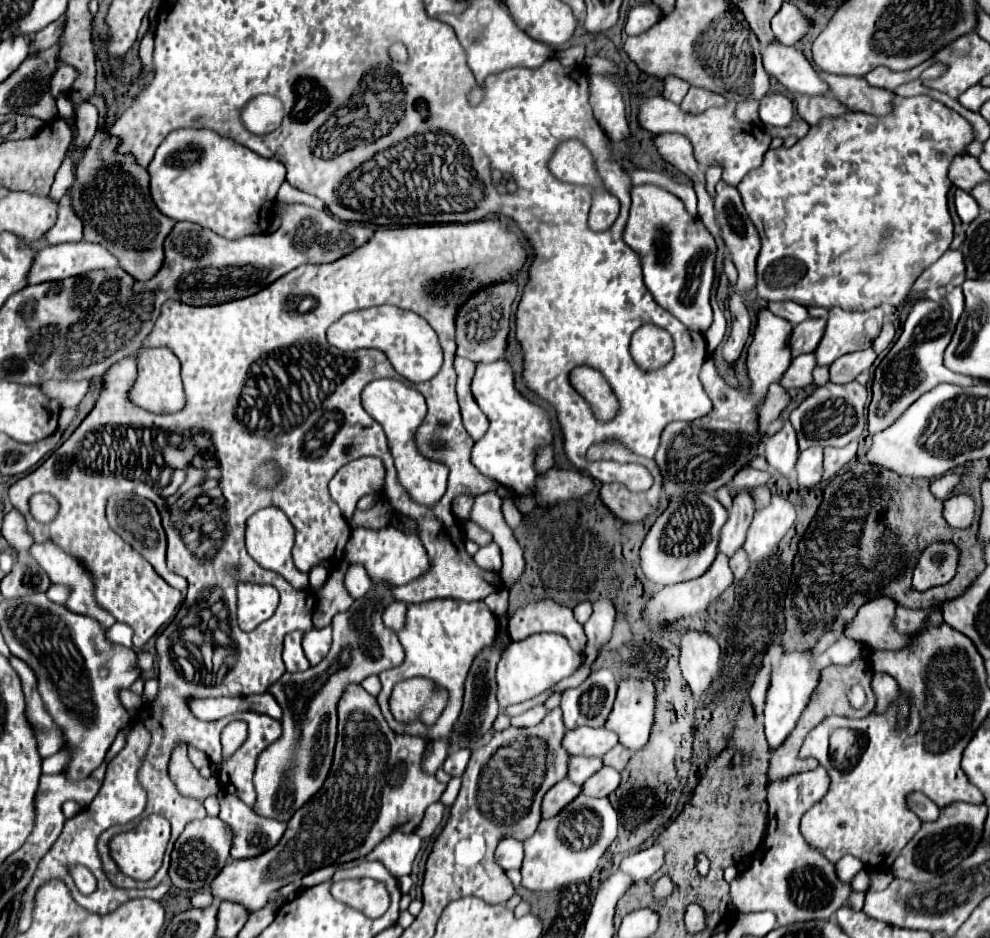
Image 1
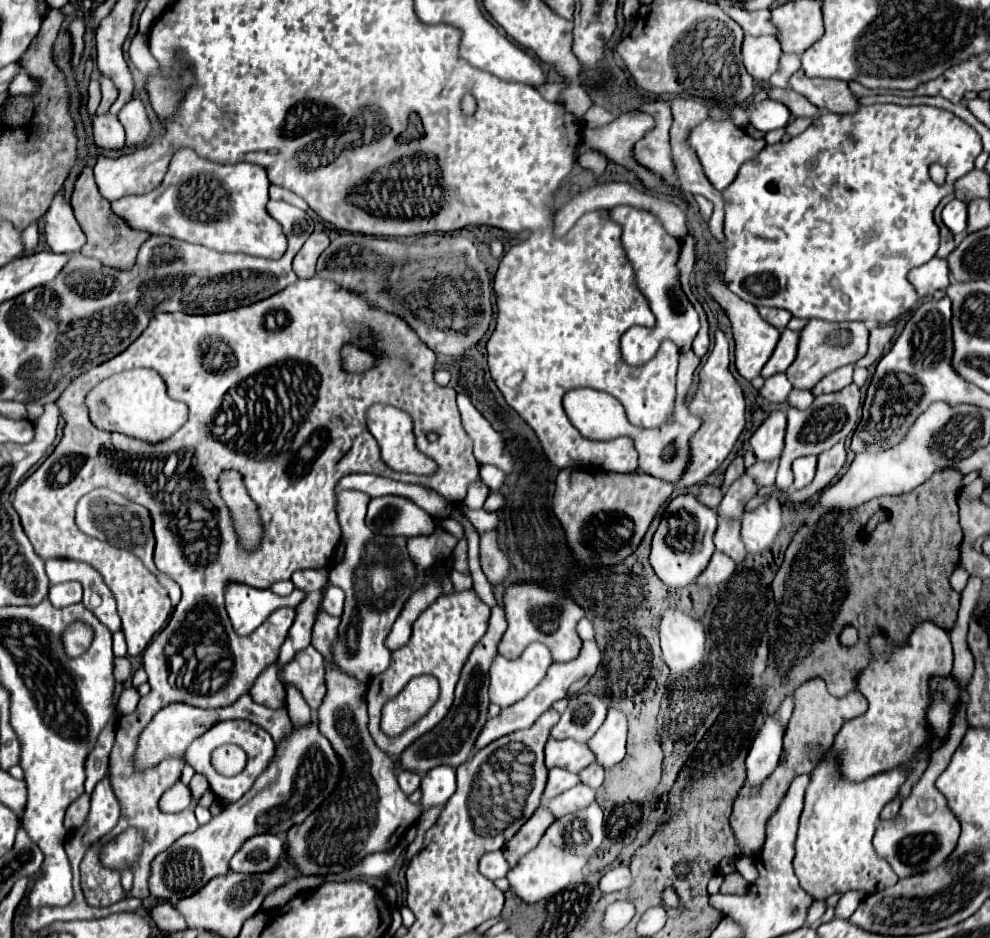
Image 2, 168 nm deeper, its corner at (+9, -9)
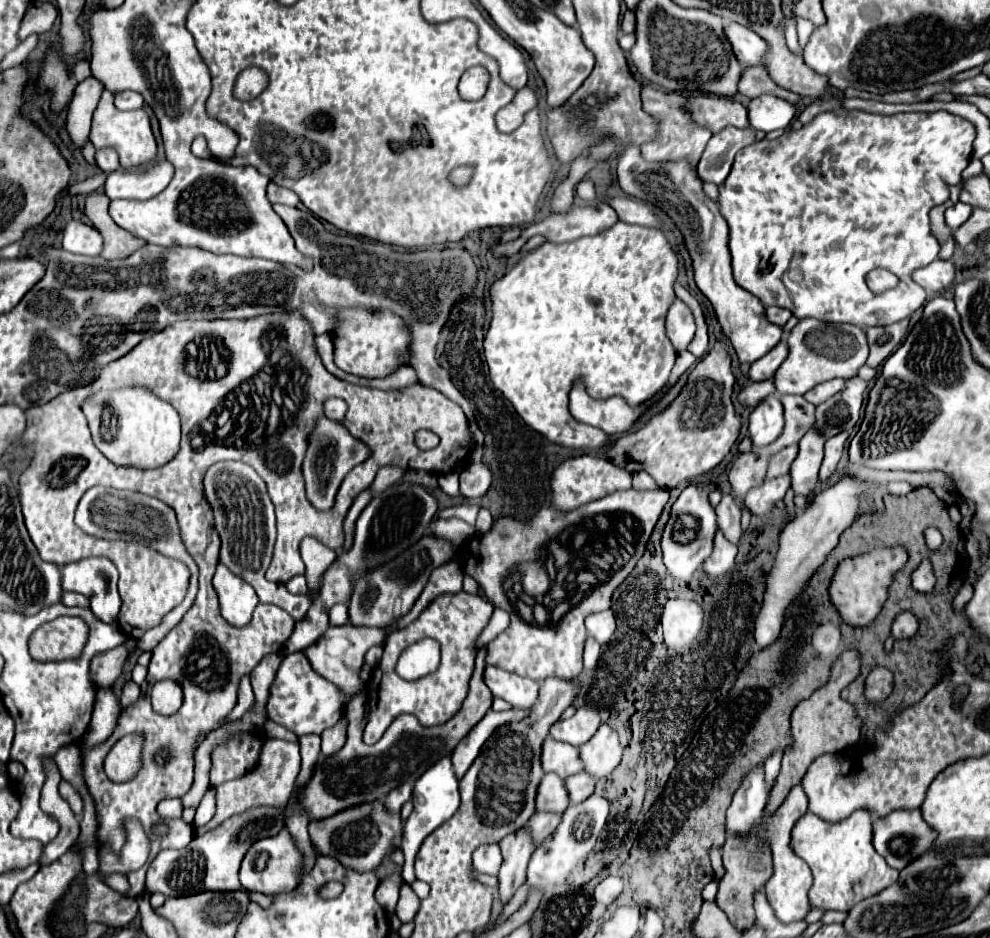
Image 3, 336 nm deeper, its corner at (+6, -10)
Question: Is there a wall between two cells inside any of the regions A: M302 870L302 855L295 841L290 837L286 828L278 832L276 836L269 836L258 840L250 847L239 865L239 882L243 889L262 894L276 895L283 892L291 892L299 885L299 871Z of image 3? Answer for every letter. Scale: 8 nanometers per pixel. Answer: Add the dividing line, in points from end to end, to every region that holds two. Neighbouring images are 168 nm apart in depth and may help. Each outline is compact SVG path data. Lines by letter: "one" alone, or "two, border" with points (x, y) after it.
A: one

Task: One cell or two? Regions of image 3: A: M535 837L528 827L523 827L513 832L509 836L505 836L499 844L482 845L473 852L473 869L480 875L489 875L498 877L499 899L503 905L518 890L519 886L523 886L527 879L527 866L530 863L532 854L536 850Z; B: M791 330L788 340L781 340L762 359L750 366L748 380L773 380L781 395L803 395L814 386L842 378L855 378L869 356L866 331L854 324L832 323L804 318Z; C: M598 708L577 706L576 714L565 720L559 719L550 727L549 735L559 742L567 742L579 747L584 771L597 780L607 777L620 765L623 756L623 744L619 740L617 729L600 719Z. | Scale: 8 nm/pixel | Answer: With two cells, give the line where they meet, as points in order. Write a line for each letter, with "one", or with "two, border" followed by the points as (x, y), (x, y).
A: two, border (499, 844), (502, 860), (498, 876)
B: two, border (787, 340), (788, 355), (773, 374), (773, 379)
C: two, border (602, 720), (596, 731), (579, 747)

